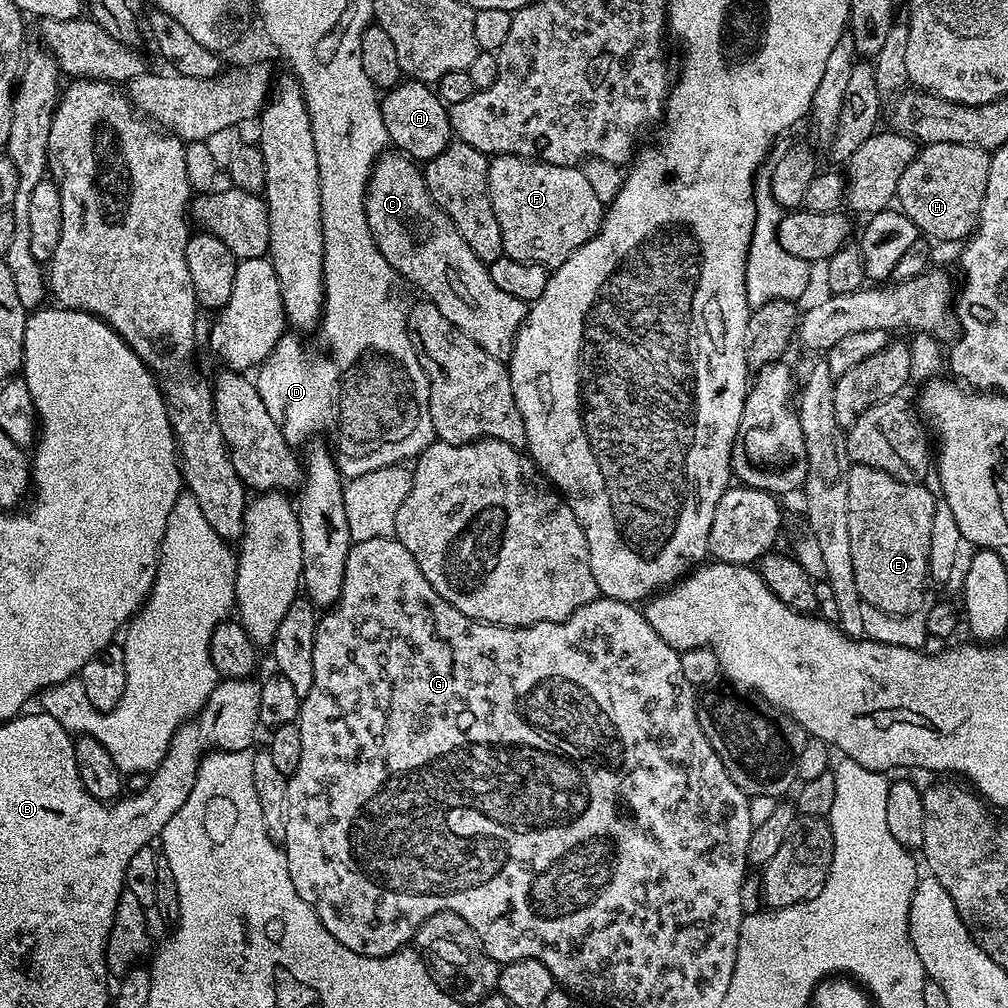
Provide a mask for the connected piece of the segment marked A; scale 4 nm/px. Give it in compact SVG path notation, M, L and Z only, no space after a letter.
M411 78L401 79L393 88L387 89L380 102L382 122L386 122L389 141L416 162L433 160L446 150L448 144L453 143L448 109L449 105L443 104L429 85L423 80Z

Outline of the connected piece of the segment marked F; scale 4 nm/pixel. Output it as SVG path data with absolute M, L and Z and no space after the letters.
M493 156L489 159L488 193L494 206L494 218L498 218L502 230L504 255L518 262L544 264L549 270L566 262L574 250L596 237L606 211L605 204L598 202L590 182L586 182L586 174L579 167L543 164L541 160L525 160L523 156Z

